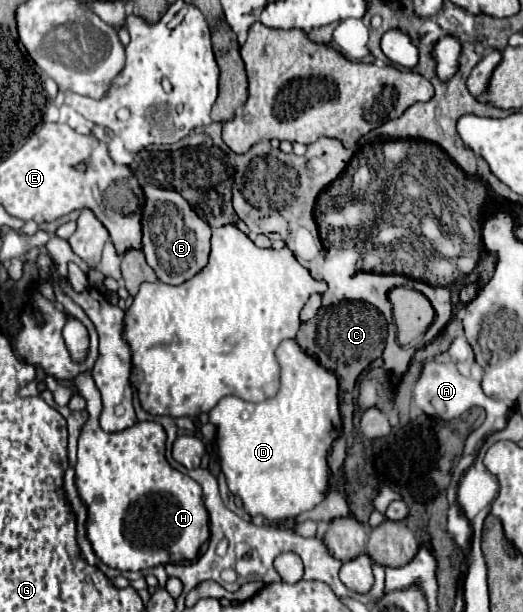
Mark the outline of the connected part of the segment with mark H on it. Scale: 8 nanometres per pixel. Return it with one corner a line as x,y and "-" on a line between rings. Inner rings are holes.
80,372
74,378
78,394
86,400
86,410
90,414
80,440
78,440
78,464
76,464
76,486
80,498
88,506
86,532
96,556
110,568
118,570
148,570
160,564
194,560
200,546
208,540
208,512
202,502
200,486
186,474
174,470
164,458
166,432
156,422
138,422
122,432
104,432
98,426
98,414
102,408
98,388
90,372
-
128,520
128,528
120,528

